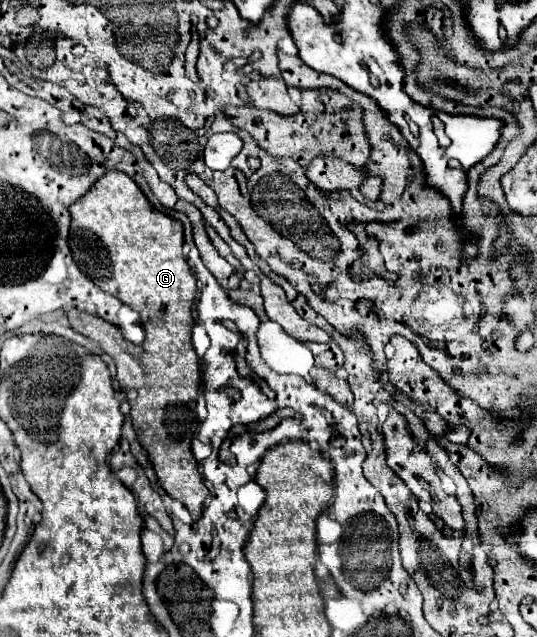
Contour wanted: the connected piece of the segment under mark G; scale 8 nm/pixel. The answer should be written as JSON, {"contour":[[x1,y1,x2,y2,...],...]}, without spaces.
{"contour":[[110,170,104,176,100,176,94,182,94,186,82,196,82,200,76,200,70,206,70,216,72,224,68,244,78,268,102,290,112,292,116,298,120,298,124,304,128,304,132,310,140,314,146,338,142,344,132,344,126,338,122,338,120,330,114,324,102,320,100,316,82,312,78,308,68,310,68,322,76,332,98,342,100,348,114,360,118,384,126,392,126,400,130,402,132,428,140,444,148,452,160,486,166,490,170,498,182,502,190,510,190,514,198,518,202,514,202,502,208,494,208,488,202,482,202,474,198,472,198,462,194,460,190,450,190,442,198,432,196,398,200,394,198,386,202,378,200,360,190,344,190,328,194,324,192,306,198,288,196,278,192,276,190,266,186,264,182,254,184,246,182,222,154,210,154,206,142,194,136,182,118,170]]}

